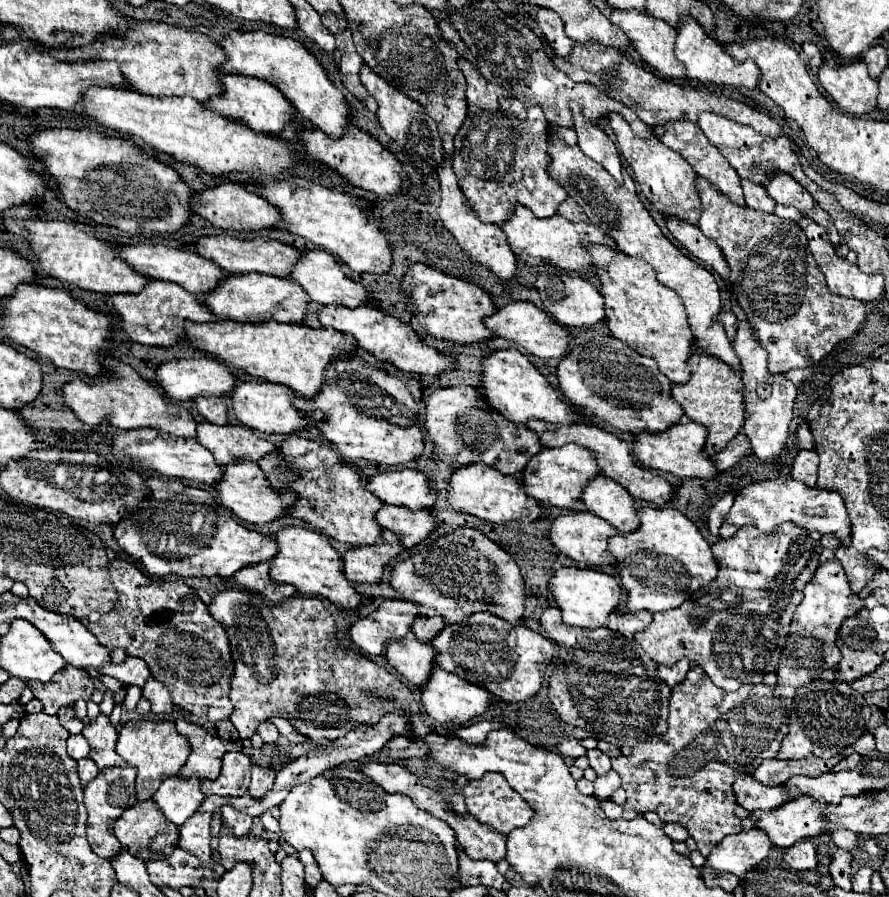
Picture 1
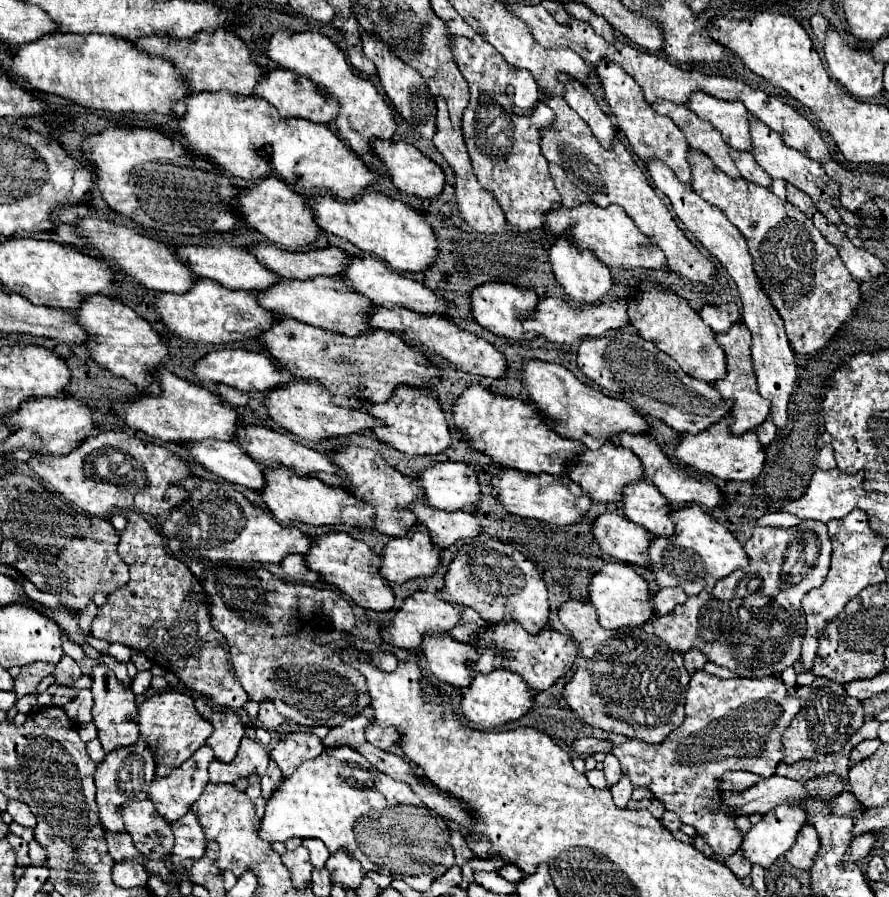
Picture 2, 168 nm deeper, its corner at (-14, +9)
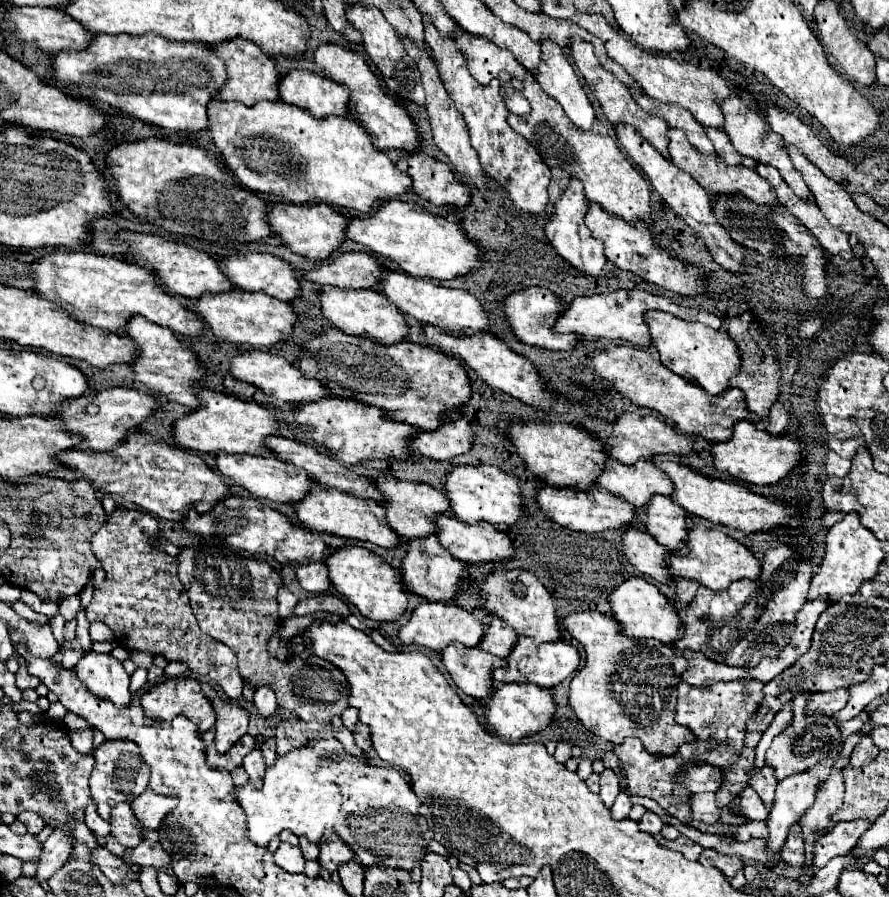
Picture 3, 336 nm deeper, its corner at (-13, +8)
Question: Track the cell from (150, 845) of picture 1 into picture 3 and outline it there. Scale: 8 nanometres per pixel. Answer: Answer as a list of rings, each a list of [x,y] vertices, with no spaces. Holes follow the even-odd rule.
[[[117,803],[115,811],[111,811],[111,835],[125,847],[137,847],[143,843],[141,835],[145,829],[141,827],[139,819],[135,817],[131,803]]]

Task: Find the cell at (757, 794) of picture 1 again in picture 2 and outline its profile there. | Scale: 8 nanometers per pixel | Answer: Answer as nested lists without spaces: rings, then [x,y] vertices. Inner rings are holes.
[[[728,772],[720,778],[720,790],[746,790],[756,784],[756,774],[750,772]]]

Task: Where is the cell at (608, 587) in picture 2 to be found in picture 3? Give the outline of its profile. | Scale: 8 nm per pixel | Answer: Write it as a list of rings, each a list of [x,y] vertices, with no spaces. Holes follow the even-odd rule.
[[[629,577],[627,581],[623,581],[621,585],[617,585],[609,597],[607,597],[609,605],[611,605],[611,615],[615,617],[615,621],[621,625],[621,633],[627,637],[635,637],[635,639],[659,639],[663,643],[673,643],[675,639],[679,639],[679,629],[683,627],[679,617],[677,617],[677,609],[669,603],[669,599],[659,593],[659,589],[645,581],[643,577]]]

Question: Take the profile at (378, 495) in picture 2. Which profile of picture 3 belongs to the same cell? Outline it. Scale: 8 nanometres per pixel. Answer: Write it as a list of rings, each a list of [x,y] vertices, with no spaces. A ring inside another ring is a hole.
[[[381,471],[373,481],[375,481],[377,489],[381,491],[381,495],[385,497],[383,507],[385,507],[385,511],[387,511],[387,523],[389,523],[389,527],[391,527],[397,535],[401,535],[401,537],[413,539],[413,537],[427,537],[427,535],[435,533],[433,515],[449,511],[447,497],[445,497],[441,491],[433,489],[431,485],[427,485],[427,483],[397,481],[393,475],[383,473],[383,471]]]

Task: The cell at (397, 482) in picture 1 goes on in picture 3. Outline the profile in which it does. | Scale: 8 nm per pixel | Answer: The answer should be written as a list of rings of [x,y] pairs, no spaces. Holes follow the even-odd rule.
[[[459,465],[451,473],[445,475],[445,497],[449,499],[449,509],[459,521],[465,523],[479,523],[487,521],[499,529],[507,529],[509,525],[517,523],[523,517],[521,509],[521,493],[519,481],[497,467],[491,465]]]

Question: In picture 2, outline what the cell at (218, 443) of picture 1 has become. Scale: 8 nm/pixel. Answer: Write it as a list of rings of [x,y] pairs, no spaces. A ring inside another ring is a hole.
[[[240,426],[236,442],[252,456],[254,462],[268,466],[268,468],[288,466],[296,476],[314,476],[316,472],[326,472],[326,474],[338,474],[340,478],[346,478],[346,474],[340,472],[336,468],[336,464],[328,456],[324,456],[322,452],[316,452],[316,450],[312,450],[312,448],[308,448],[308,446],[304,446],[280,432],[274,432],[274,430],[262,428],[262,426]]]

